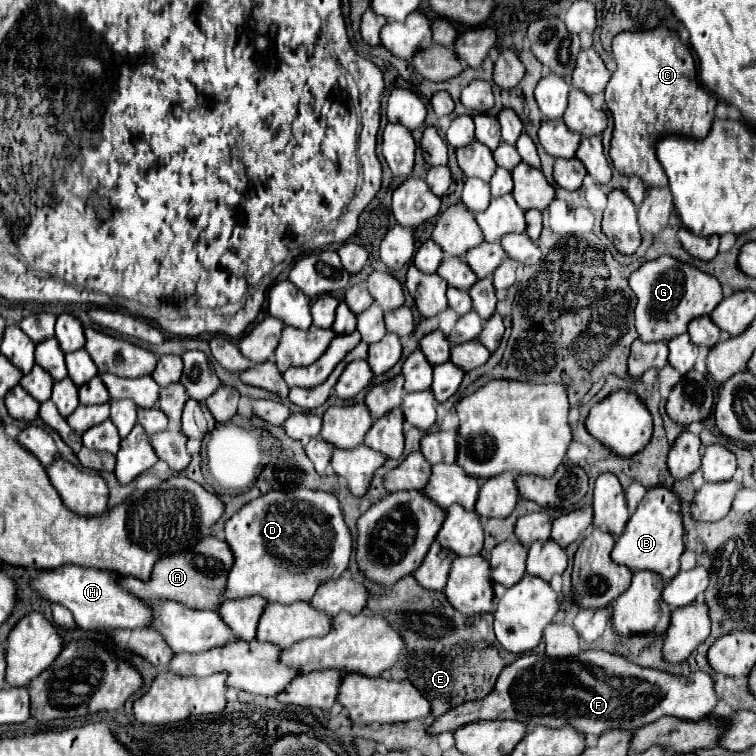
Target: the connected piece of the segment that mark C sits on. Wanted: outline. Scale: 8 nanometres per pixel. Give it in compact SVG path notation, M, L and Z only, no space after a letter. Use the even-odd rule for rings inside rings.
M657 26L641 32L621 32L613 38L617 70L605 88L605 104L613 116L609 158L625 176L639 176L645 186L667 186L655 156L655 144L667 134L705 138L711 130L717 100L697 82L695 58L677 32Z

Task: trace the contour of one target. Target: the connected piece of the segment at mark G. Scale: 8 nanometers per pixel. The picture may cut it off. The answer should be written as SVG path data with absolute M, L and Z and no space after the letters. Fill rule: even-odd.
M671 256L645 262L629 276L629 286L637 296L635 324L643 342L671 340L687 330L689 320L697 316L709 316L713 308L723 300L721 284L715 276L705 274L689 264L683 264Z

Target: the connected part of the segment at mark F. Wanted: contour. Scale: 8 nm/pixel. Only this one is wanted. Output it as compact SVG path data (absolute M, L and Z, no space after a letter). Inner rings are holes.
M585 650L585 660L551 660L545 654L523 654L499 674L491 694L483 700L465 702L429 726L429 732L453 732L479 720L517 720L531 726L563 728L573 726L581 734L601 736L605 730L637 730L661 716L701 720L715 710L717 694L705 672L691 672L687 678L641 668L621 656L603 650Z

